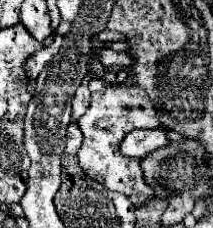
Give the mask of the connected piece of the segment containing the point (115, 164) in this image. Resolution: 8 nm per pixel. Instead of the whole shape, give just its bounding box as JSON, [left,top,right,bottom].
[77,85,159,207]

